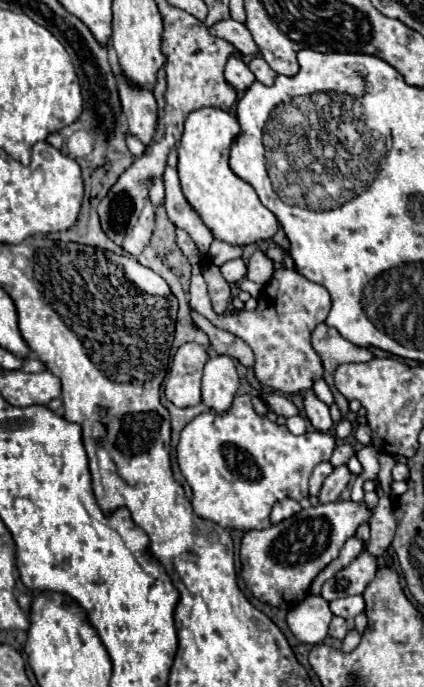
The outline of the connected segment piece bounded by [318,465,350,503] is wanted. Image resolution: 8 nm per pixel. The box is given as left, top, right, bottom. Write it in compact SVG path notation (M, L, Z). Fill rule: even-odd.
M346 465L336 467L336 469L332 471L332 475L324 481L322 489L320 489L320 495L318 495L320 503L332 503L332 501L336 501L336 499L340 497L340 493L346 489L348 481L350 481L350 471L348 471L348 467L346 467Z

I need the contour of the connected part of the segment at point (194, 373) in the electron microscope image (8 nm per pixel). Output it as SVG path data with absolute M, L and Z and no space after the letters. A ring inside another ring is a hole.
M184 343L168 371L166 399L176 407L190 407L200 403L200 379L208 353L198 343Z

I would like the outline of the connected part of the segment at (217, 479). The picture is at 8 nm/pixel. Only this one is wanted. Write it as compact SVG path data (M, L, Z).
M236 395L232 407L226 413L204 411L196 415L182 431L176 455L182 475L192 487L192 507L202 519L210 519L228 529L252 531L270 527L270 509L276 501L286 497L300 501L308 497L308 477L314 465L328 461L334 451L334 437L322 431L308 431L304 435L292 435L284 425L272 423L268 417L256 415L250 403L250 395Z

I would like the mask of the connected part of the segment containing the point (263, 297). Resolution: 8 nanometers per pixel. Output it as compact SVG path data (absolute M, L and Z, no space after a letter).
M176 229L176 243L192 265L192 281L188 291L190 309L204 315L218 329L224 329L240 337L252 347L256 355L254 373L262 387L272 387L274 391L282 391L288 395L292 393L302 395L310 391L314 381L322 379L322 373L324 373L320 357L316 355L316 351L312 351L310 333L318 323L326 319L330 311L330 293L322 285L308 281L296 269L282 267L282 269L276 269L272 279L264 285L258 297L258 307L254 311L242 311L240 315L218 315L210 305L206 283L202 279L202 269L206 265L204 255L198 251L190 235L182 229Z

